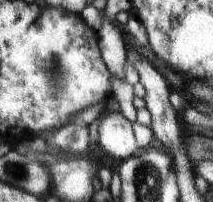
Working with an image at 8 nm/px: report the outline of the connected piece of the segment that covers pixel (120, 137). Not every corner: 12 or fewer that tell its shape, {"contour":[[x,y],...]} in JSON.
{"contour":[[120,113],[99,121],[99,145],[122,161],[136,145],[132,124]]}

